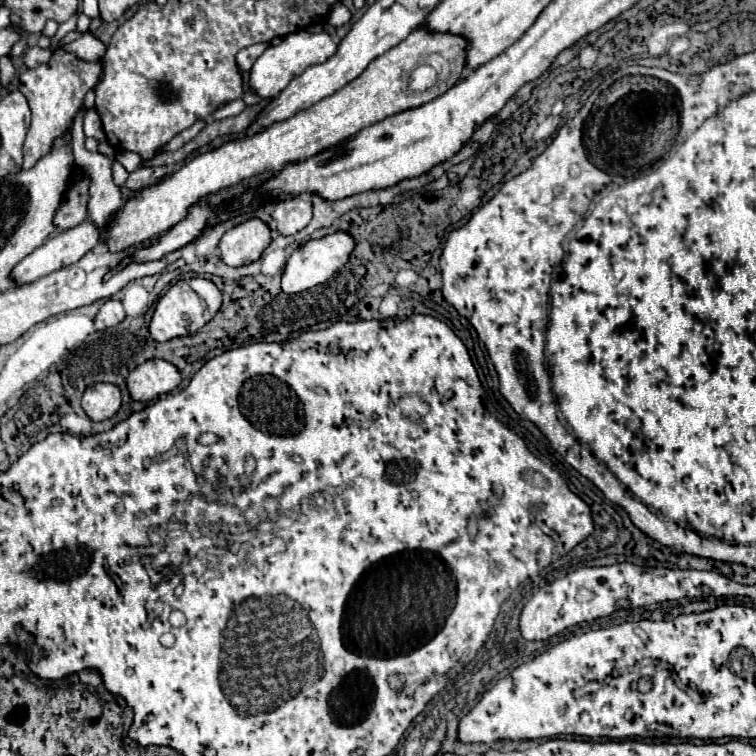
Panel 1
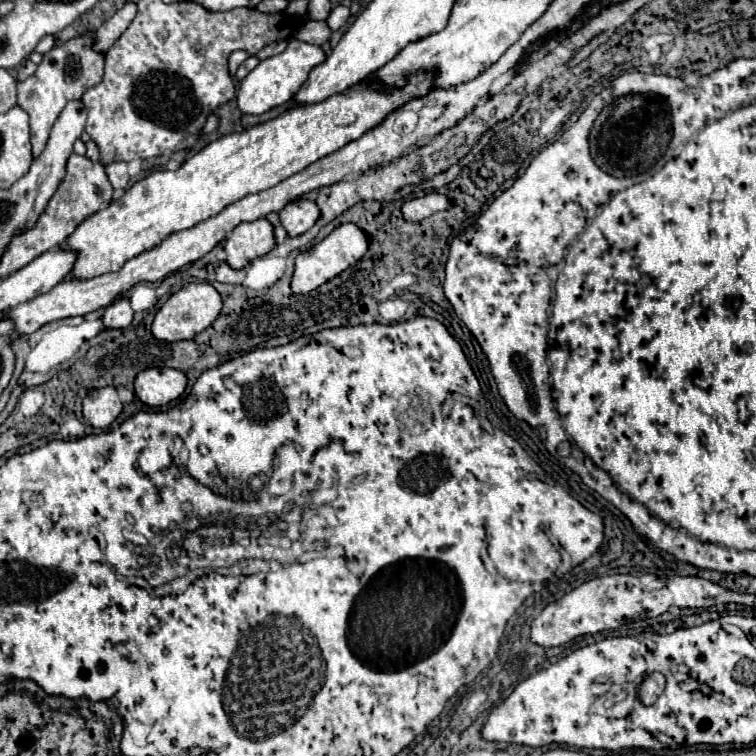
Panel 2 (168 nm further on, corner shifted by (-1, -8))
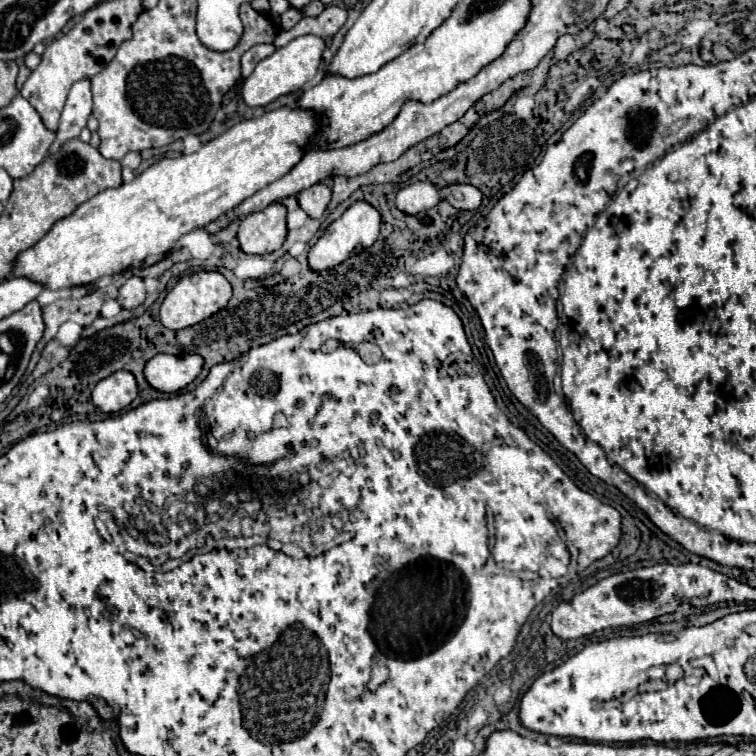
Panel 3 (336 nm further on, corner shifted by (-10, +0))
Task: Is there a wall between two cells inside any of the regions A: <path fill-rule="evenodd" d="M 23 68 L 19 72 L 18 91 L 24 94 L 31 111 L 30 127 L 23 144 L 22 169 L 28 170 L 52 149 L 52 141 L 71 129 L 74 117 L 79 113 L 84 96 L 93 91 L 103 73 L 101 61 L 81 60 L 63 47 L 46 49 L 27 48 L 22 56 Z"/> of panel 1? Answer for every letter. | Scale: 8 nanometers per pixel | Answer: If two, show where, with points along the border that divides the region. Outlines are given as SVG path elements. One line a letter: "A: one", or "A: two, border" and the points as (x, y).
A: two, border (53, 49), (43, 63), (24, 69)

